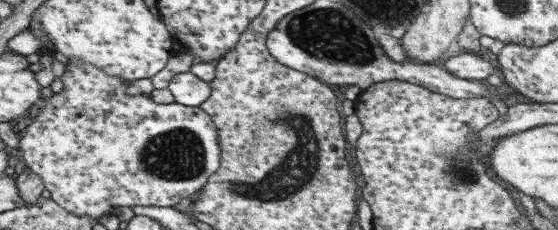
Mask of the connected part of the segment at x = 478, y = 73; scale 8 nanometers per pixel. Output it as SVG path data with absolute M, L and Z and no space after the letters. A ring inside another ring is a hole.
M463 52L463 54L448 58L443 67L453 76L466 80L483 81L488 75L496 73L489 61L471 52Z

